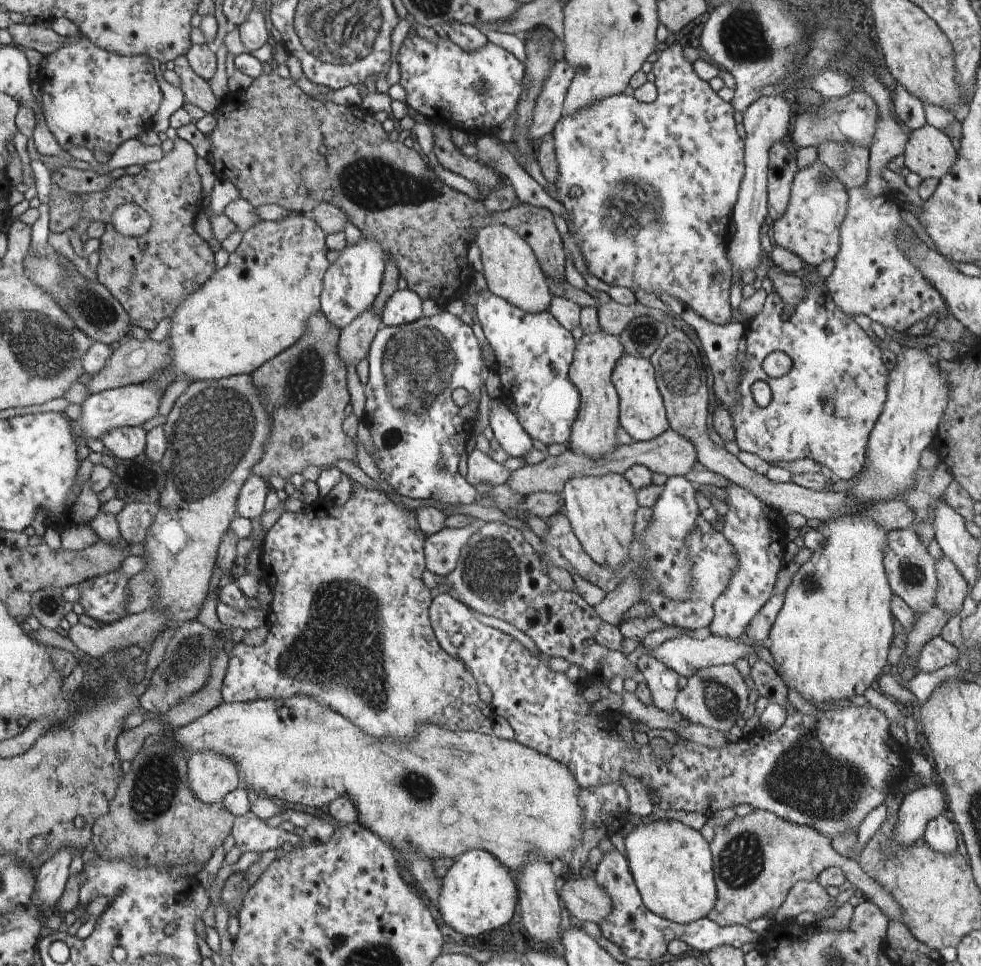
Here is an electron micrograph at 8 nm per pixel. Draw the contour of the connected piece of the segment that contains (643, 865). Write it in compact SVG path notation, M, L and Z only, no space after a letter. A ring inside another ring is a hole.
M657 820L644 826L637 826L628 833L624 842L633 878L637 879L638 890L650 911L678 924L696 922L712 912L718 900L716 875L712 874L713 852L710 852L708 842L702 838L700 832L688 828L688 825L680 824L680 821Z

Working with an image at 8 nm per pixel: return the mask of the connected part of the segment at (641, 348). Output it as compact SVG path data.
M641 315L634 318L618 337L625 354L649 359L652 354L657 353L666 334L663 322L648 315Z

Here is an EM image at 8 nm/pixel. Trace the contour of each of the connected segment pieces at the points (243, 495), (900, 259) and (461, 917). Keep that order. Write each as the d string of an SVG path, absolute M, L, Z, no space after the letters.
M258 475L250 476L238 496L238 516L246 519L260 517L264 512L264 502L271 491L266 479Z
M866 187L848 192L848 212L840 226L841 249L834 258L836 266L825 279L828 292L844 314L868 316L884 328L904 335L907 329L929 316L940 319L951 314L938 290L912 266L898 246L898 236L912 236L912 228L900 216L900 208L884 196L868 196Z
M474 849L466 850L446 872L442 879L437 909L448 926L466 937L474 938L500 926L504 927L516 912L516 902L516 884L510 878L506 865L490 851Z

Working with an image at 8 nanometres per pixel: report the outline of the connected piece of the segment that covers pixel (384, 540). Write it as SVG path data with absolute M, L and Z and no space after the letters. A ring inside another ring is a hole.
M356 485L352 489L350 498L346 504L336 506L328 503L323 497L315 503L310 503L302 512L288 511L282 513L278 521L268 530L262 543L260 574L268 585L273 588L273 599L269 604L266 616L266 625L269 626L268 636L260 646L245 644L243 641L236 642L231 653L221 693L224 703L245 703L253 700L284 700L284 698L294 698L294 696L312 696L316 702L325 703L334 712L342 712L346 718L354 718L362 730L374 738L386 738L386 734L398 736L398 738L412 738L418 734L418 728L422 724L435 724L446 727L451 731L462 732L475 730L482 734L492 735L492 724L494 724L494 712L480 702L478 690L476 690L476 680L472 672L465 666L459 658L450 655L438 642L434 634L432 620L429 618L430 602L432 602L432 592L424 586L422 582L422 572L424 572L424 554L422 554L422 542L424 534L418 526L418 518L414 511L405 512L400 506L396 508L386 494L366 488L363 485Z

